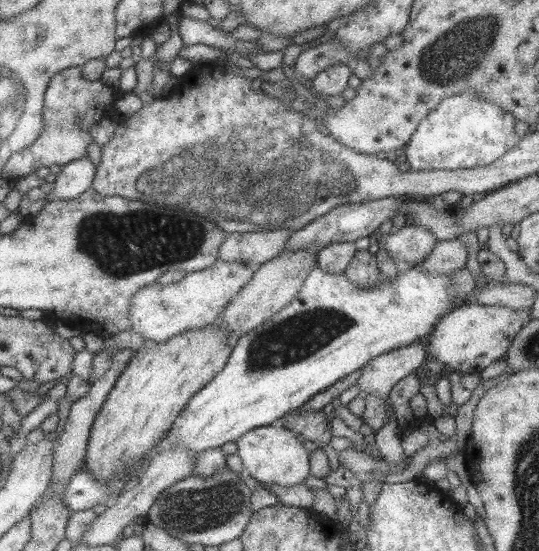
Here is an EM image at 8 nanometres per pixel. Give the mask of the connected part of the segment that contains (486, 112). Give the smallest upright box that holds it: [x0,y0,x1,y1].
[400,91,522,171]

